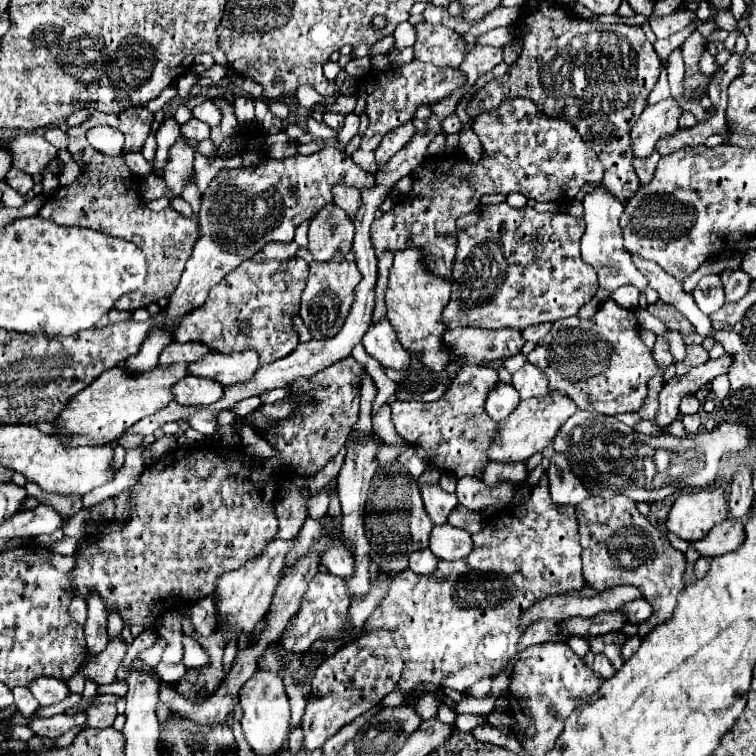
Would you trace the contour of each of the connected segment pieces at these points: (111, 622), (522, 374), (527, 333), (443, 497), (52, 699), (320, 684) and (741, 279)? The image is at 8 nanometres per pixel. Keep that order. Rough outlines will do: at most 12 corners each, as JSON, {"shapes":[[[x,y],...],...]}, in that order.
{"shapes":[[[116,612],[108,616],[110,640],[120,638],[124,624]],[[528,362],[512,376],[520,398],[544,396],[548,378]],[[536,324],[522,330],[530,342],[540,342],[552,324]],[[424,486],[426,512],[434,524],[448,522],[456,494]],[[40,678],[28,688],[40,706],[72,694],[66,682]],[[388,630],[346,644],[312,678],[304,746],[320,748],[400,680]],[[742,268],[722,274],[726,302],[738,302],[752,278]]]}

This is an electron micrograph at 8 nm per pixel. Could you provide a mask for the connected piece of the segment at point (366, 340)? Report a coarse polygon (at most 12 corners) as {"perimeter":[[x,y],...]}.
{"perimeter":[[388,320],[370,324],[366,352],[386,368],[404,370],[408,352]]}

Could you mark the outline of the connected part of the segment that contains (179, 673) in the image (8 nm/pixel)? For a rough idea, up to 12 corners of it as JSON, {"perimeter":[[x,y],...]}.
{"perimeter":[[164,664],[156,666],[156,672],[164,682],[176,682],[184,676],[186,666]]}

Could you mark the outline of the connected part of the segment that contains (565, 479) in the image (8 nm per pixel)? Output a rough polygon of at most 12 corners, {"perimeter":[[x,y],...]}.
{"perimeter":[[564,454],[548,468],[554,504],[576,506],[590,496]]}

